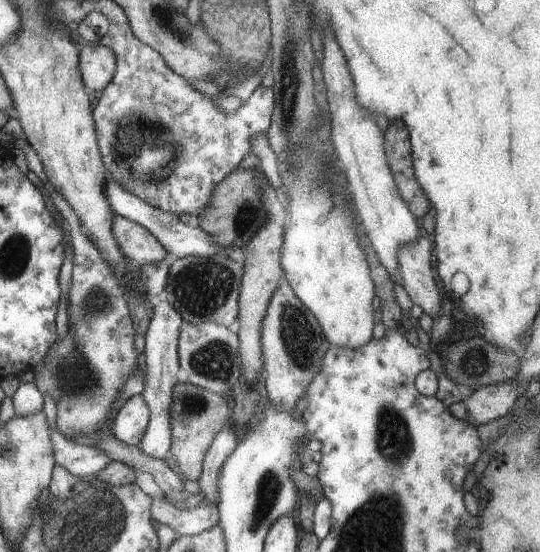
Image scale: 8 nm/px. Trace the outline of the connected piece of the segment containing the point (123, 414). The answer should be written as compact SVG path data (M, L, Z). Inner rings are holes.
M135 394L122 405L112 423L114 436L121 443L138 445L145 435L151 413L145 397Z

